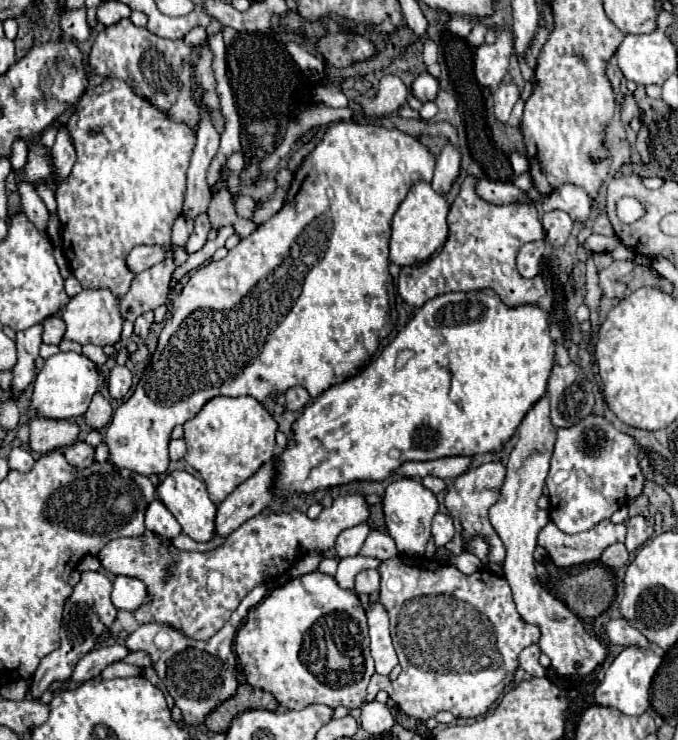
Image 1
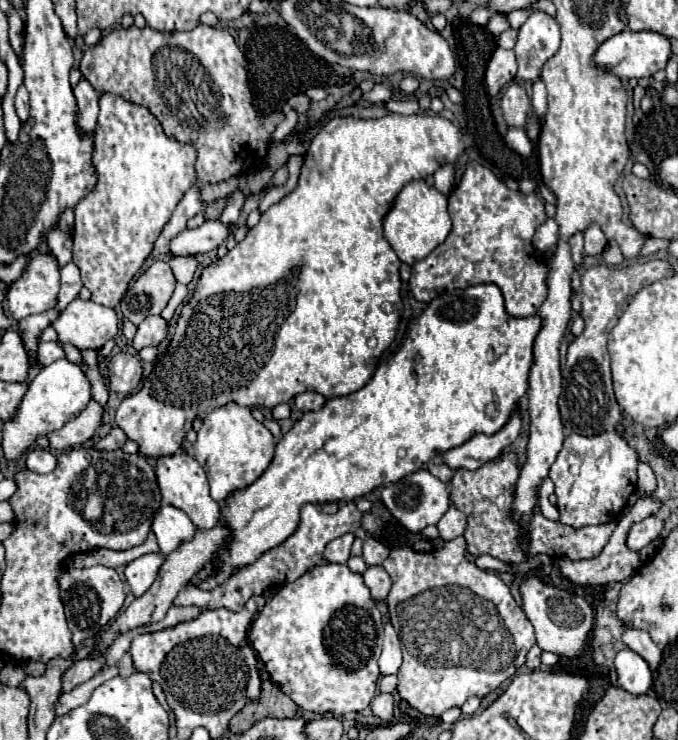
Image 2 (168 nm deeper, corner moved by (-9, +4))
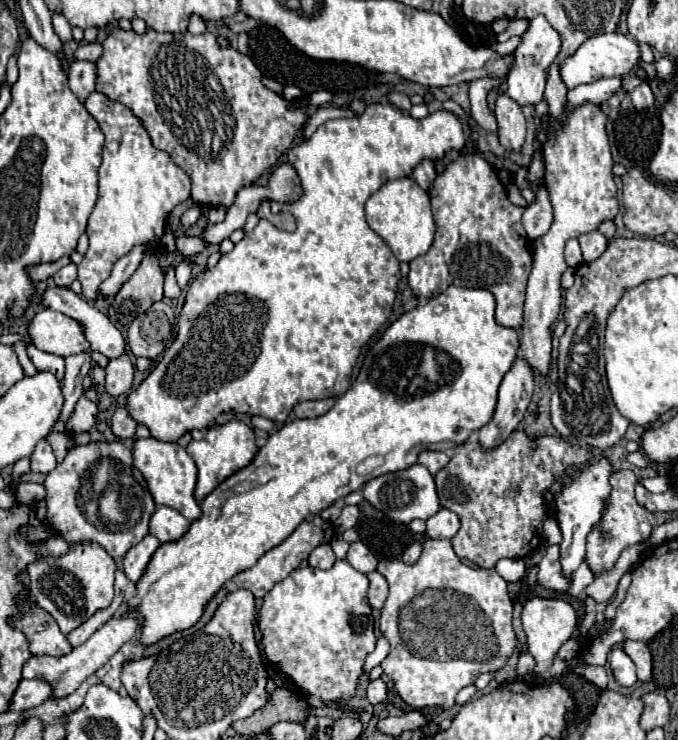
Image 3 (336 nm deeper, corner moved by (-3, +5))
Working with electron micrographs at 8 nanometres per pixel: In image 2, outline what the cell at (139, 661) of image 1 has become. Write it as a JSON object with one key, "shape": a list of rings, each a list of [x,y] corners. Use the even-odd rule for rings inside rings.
{"shape":[[[107,668],[107,670],[99,672],[99,674],[95,674],[95,676],[93,676],[91,680],[87,680],[85,684],[73,688],[71,692],[61,694],[59,700],[57,700],[57,706],[55,706],[57,716],[63,716],[63,714],[67,714],[69,710],[85,704],[85,702],[89,700],[91,692],[93,692],[97,686],[101,686],[105,680],[109,680],[109,678],[113,678],[113,676],[117,676],[117,674],[119,674],[119,668]]]}

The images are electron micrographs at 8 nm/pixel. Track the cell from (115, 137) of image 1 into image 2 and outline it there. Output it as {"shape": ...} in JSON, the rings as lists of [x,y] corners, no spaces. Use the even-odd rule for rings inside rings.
{"shape":[[[101,94],[99,98],[99,106],[101,106],[101,112],[99,112],[99,122],[97,122],[97,128],[95,128],[95,152],[93,152],[93,166],[99,174],[99,180],[97,180],[97,186],[75,206],[75,232],[73,232],[73,262],[77,264],[77,268],[81,270],[81,278],[83,278],[83,286],[91,290],[91,300],[97,302],[97,304],[103,304],[103,306],[109,306],[109,308],[115,308],[119,306],[121,298],[125,296],[127,292],[127,286],[131,282],[131,278],[139,272],[141,264],[147,260],[149,252],[153,250],[153,242],[155,238],[159,236],[161,228],[165,226],[165,222],[171,218],[171,212],[175,210],[177,202],[183,198],[183,194],[187,192],[187,188],[191,188],[191,184],[197,180],[195,178],[195,160],[197,160],[197,152],[193,146],[187,146],[187,144],[181,144],[173,138],[167,138],[159,120],[143,106],[137,106],[133,102],[127,102],[115,94]]]}

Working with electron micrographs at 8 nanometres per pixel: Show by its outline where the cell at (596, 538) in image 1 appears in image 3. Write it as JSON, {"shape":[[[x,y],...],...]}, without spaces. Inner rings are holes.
{"shape":[[[513,431],[509,439],[503,441],[499,447],[491,451],[481,451],[477,437],[471,435],[471,439],[465,445],[457,447],[457,455],[449,461],[449,465],[435,475],[441,507],[455,511],[461,519],[461,529],[451,539],[455,553],[461,559],[469,559],[471,563],[487,569],[495,567],[495,563],[503,557],[523,559],[525,555],[529,555],[533,551],[535,539],[539,537],[541,523],[547,517],[543,491],[549,489],[559,475],[571,471],[573,465],[581,465],[589,461],[591,455],[587,451],[569,445],[557,437],[539,437],[537,441],[533,441],[523,431]]]}

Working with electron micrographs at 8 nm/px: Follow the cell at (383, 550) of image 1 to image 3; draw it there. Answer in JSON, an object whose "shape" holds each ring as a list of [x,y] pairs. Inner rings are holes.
{"shape":[[[361,541],[351,543],[349,553],[347,553],[347,561],[361,573],[371,573],[377,567],[377,557],[369,551],[369,547]]]}

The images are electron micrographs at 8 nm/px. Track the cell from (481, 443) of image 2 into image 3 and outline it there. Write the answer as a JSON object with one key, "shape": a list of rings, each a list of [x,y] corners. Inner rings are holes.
{"shape":[[[517,357],[511,371],[501,381],[499,403],[493,419],[477,433],[477,441],[483,451],[495,449],[517,429],[531,401],[533,387],[535,377],[531,367],[521,357]]]}

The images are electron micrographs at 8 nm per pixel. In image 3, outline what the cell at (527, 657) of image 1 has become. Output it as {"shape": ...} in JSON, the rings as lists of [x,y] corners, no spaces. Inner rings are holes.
{"shape":[[[523,653],[521,657],[519,657],[519,665],[517,665],[517,677],[525,677],[525,675],[529,675],[533,669],[535,669],[535,659],[533,659],[533,655],[529,655],[529,653]]]}

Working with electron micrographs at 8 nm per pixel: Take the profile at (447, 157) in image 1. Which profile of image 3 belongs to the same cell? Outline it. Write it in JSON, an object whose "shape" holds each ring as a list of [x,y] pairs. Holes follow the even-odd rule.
{"shape":[[[421,161],[419,165],[417,165],[417,169],[413,171],[413,179],[417,181],[417,185],[419,187],[423,187],[425,191],[429,191],[431,189],[431,185],[433,185],[433,181],[437,179],[437,173],[435,173],[435,167],[433,167],[433,163],[431,161]]]}

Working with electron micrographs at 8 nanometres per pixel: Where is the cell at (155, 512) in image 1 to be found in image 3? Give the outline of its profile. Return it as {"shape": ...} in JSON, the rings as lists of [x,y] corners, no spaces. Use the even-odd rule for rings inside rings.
{"shape":[[[157,507],[155,513],[151,515],[149,531],[161,543],[171,543],[171,541],[179,541],[187,533],[189,525],[191,523],[177,509],[173,509],[173,507]]]}

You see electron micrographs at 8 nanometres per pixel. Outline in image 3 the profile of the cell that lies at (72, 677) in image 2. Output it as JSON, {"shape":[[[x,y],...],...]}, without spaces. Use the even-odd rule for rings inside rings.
{"shape":[[[23,679],[21,687],[17,687],[17,695],[13,695],[13,703],[11,703],[11,711],[27,711],[33,709],[37,705],[41,705],[43,701],[53,697],[55,687],[45,681],[45,679]]]}

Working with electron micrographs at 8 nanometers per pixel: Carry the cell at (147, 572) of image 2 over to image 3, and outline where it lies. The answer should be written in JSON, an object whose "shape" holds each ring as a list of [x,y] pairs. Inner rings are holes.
{"shape":[[[147,535],[141,543],[137,543],[135,547],[131,547],[127,551],[127,555],[123,559],[123,571],[125,571],[129,581],[137,583],[143,577],[149,561],[151,561],[151,557],[153,557],[153,553],[157,551],[159,545],[161,543],[157,543],[157,539],[153,535]]]}

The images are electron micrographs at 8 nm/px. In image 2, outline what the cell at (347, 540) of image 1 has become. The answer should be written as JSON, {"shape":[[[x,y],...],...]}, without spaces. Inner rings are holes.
{"shape":[[[353,534],[339,536],[339,538],[331,540],[331,542],[325,546],[323,558],[325,558],[327,562],[339,562],[339,564],[345,564],[345,562],[349,560],[351,544],[353,544]]]}

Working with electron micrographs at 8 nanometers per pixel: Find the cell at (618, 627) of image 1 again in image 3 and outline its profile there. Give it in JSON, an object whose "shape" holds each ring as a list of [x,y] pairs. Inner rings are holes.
{"shape":[[[629,639],[629,641],[625,641],[623,649],[633,659],[633,663],[637,665],[639,681],[649,681],[651,679],[651,651],[649,651],[647,643]]]}

